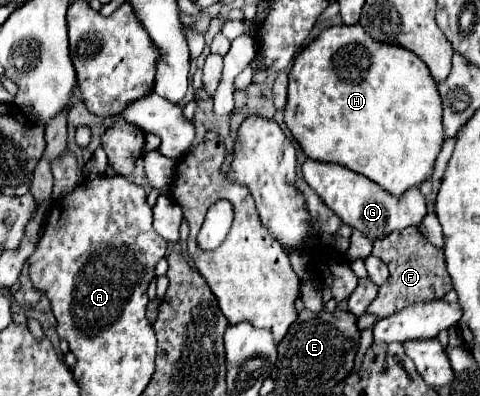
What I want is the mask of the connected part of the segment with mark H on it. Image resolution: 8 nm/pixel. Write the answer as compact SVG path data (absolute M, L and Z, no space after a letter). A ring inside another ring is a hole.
M339 25L339 27L329 27L329 29L321 31L319 37L315 41L311 41L295 57L295 63L293 63L291 73L289 73L289 95L287 95L287 107L285 107L285 123L287 123L289 131L293 133L293 137L299 141L303 153L315 161L341 163L343 167L349 167L355 173L369 177L371 181L375 181L379 187L383 187L393 197L401 197L401 193L405 193L411 187L419 187L423 181L427 181L433 175L435 159L437 159L441 145L443 145L443 139L445 139L441 115L443 115L443 103L441 103L441 97L437 93L437 85L435 85L433 77L429 75L427 65L415 53L409 53L407 49L401 49L397 45L379 43L379 41L371 39L359 25L351 25L351 27Z

